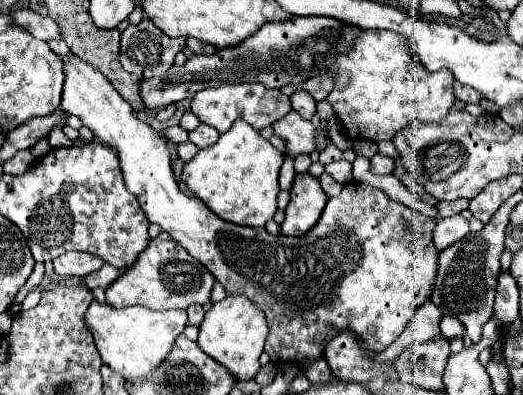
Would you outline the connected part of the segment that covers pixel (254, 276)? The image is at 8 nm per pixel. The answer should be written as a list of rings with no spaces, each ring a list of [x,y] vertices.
[[[79,58],[63,62],[65,86],[61,108],[73,116],[79,116],[99,142],[117,152],[125,186],[137,196],[147,220],[167,230],[173,240],[177,240],[193,258],[211,270],[215,280],[221,282],[227,292],[245,294],[265,312],[269,322],[265,352],[271,356],[271,362],[311,362],[323,354],[327,340],[331,340],[331,336],[339,334],[343,328],[351,328],[367,350],[381,352],[409,326],[415,310],[429,302],[439,266],[439,250],[433,242],[433,228],[437,220],[391,200],[379,188],[359,182],[345,184],[339,196],[327,200],[319,224],[315,224],[307,236],[271,236],[265,228],[239,226],[221,220],[205,206],[205,202],[195,196],[187,196],[179,188],[171,168],[171,150],[167,140],[135,116],[133,108],[119,96],[119,92],[115,92],[111,82],[99,70],[89,68],[89,64]]]

